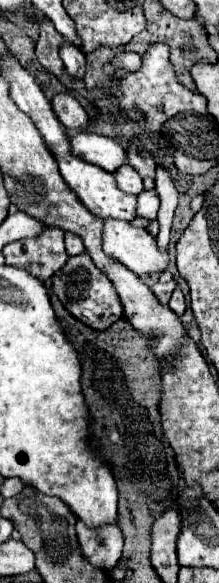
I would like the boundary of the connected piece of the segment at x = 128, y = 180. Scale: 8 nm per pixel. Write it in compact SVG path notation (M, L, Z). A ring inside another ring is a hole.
M123 164L121 168L117 168L113 172L113 176L115 176L117 188L121 188L123 192L139 194L143 190L143 180L141 180L141 176L135 172L135 168L131 164Z

